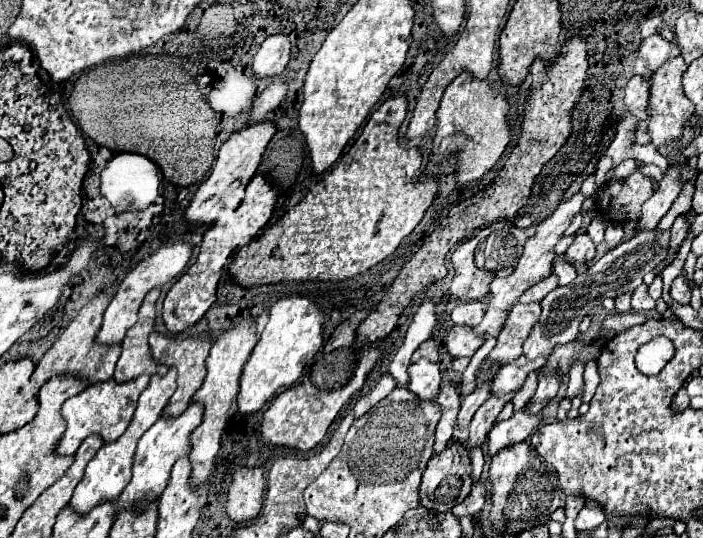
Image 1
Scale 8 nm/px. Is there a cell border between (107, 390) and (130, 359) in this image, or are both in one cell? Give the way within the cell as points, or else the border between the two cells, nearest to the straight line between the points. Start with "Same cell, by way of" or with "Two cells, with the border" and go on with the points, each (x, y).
Two cells, with the border (113, 378), (114, 381), (117, 381), (118, 383), (132, 381), (132, 379), (137, 379), (138, 377), (140, 377), (140, 375), (149, 375), (151, 378)

